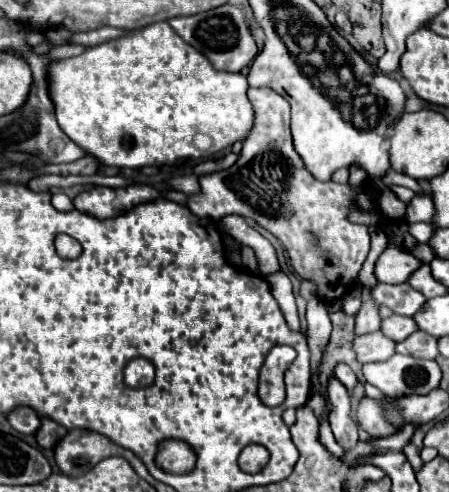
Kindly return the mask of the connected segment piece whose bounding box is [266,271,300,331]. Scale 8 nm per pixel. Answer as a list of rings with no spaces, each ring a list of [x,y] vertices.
[[[276,271],[276,273],[268,275],[266,281],[272,289],[272,295],[278,299],[278,305],[280,305],[280,309],[288,321],[288,327],[292,331],[300,331],[300,321],[298,321],[298,313],[296,313],[296,303],[294,303],[290,279],[282,271]]]

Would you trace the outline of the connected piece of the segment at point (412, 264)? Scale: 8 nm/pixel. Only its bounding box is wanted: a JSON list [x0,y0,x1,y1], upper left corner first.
[374,245,422,283]

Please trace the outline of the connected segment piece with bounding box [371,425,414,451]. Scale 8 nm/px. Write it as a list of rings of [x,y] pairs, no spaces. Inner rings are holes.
[[[406,425],[400,431],[392,436],[377,438],[371,441],[371,444],[383,449],[401,451],[402,448],[411,440],[414,435],[414,427]]]

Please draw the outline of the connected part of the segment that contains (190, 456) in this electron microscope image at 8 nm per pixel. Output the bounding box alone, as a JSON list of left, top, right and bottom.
[156,441,196,473]

